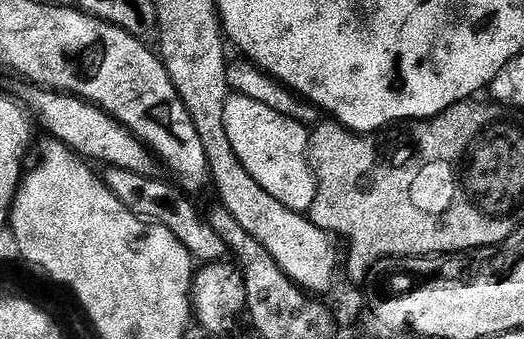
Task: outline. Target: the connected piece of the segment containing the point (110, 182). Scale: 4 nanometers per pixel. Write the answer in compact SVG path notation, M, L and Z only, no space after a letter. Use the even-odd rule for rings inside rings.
M108 166L104 171L101 175L104 184L129 211L140 219L159 223L169 229L196 260L203 263L222 262L228 256L227 246L213 232L202 214L200 217L190 199L177 188L159 181L160 178L141 176L119 167Z

